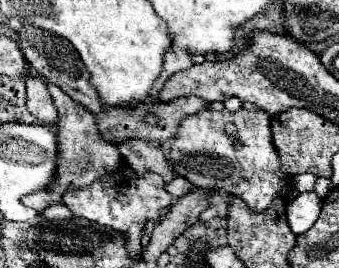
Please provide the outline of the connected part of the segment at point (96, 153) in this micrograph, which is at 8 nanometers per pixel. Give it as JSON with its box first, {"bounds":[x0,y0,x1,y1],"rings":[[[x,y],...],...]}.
{"bounds":[23,82,123,210],"rings":[[[47,82],[47,88],[49,88],[49,94],[53,96],[55,104],[57,104],[57,110],[59,110],[59,124],[57,124],[57,140],[59,140],[59,150],[61,150],[61,164],[59,164],[59,184],[53,188],[51,194],[43,194],[43,192],[37,192],[37,194],[29,194],[23,198],[23,204],[35,208],[35,210],[43,210],[43,208],[49,208],[53,204],[57,204],[63,194],[69,190],[69,188],[83,188],[83,186],[89,186],[101,178],[105,178],[107,174],[119,170],[123,166],[123,158],[119,154],[119,150],[113,146],[113,144],[107,144],[105,140],[101,140],[97,136],[97,128],[95,128],[95,116],[85,110],[85,106],[77,104],[75,100],[71,100],[69,96],[65,96],[61,92],[61,88],[57,88],[55,84],[49,84]]]}

